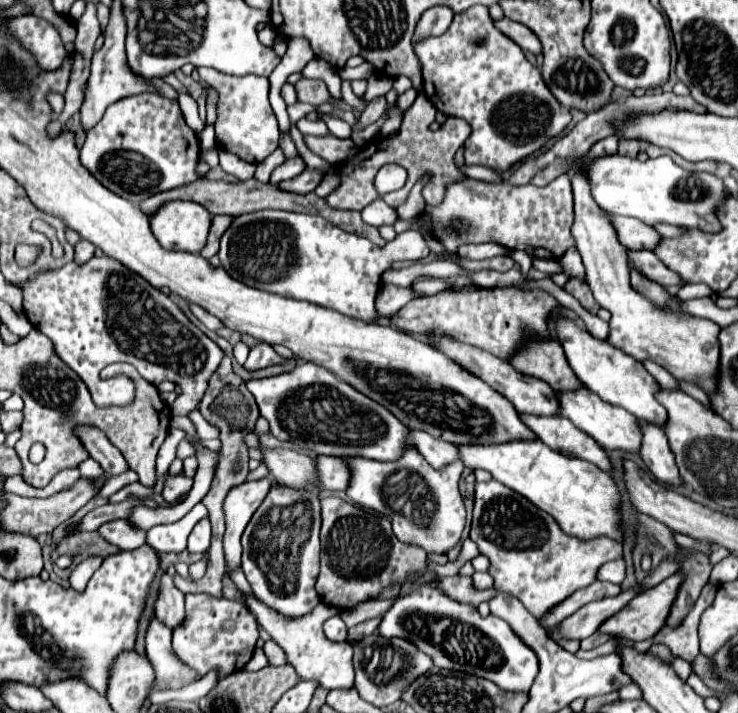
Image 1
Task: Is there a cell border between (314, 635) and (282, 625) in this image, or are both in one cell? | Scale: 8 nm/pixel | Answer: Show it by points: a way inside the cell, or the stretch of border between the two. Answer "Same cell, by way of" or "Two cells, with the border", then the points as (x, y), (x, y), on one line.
Same cell, by way of (294, 636)

